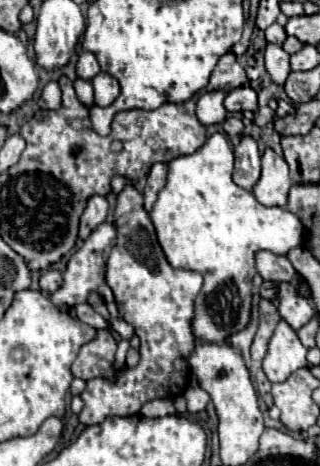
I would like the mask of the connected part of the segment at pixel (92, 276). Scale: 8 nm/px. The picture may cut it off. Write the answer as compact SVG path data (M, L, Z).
M101 223L91 235L89 239L83 243L83 247L73 253L73 257L67 263L67 269L63 273L63 285L61 289L57 289L57 293L51 295L51 301L55 305L65 305L65 307L75 307L81 303L89 301L89 295L93 291L99 291L99 285L105 283L105 267L107 267L107 257L109 251L113 249L117 241L117 229L113 223Z

